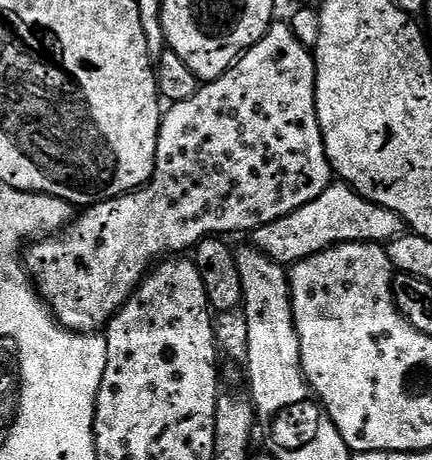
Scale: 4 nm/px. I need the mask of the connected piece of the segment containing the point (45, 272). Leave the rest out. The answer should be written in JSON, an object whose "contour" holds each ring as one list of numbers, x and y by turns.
{"contour":[[271,24,270,30,249,49,245,55,238,58,234,65,224,75,220,75,214,81,205,82,192,95,192,99,173,102,163,112,162,126,158,132,158,150,156,151,156,163,154,175,150,184,126,193,122,197,113,197,107,201,98,201,94,205,87,205,81,210,82,213,73,218,65,229,57,235,46,235,35,240,25,250,24,264,26,272,30,274,34,282,38,296,50,307,50,312,58,320,63,329,72,333,93,333,105,330,111,319,121,311,124,303,130,298,131,293,142,284,152,266,163,255,182,255,185,251,193,250,195,245,211,235,230,235,226,233,246,233,259,229,264,223,272,223,300,207,304,203,312,203,316,195,324,192,332,184,332,170,330,161,326,158,324,139,320,131,320,119,315,115,316,111,316,67,314,66,314,54,296,35,290,30,289,24]]}

